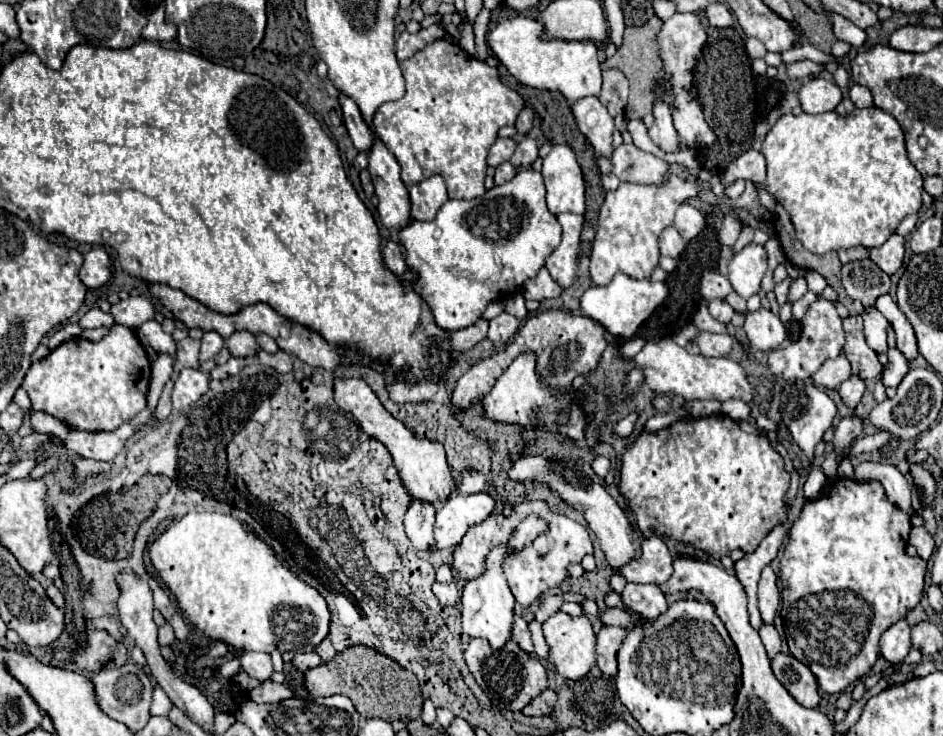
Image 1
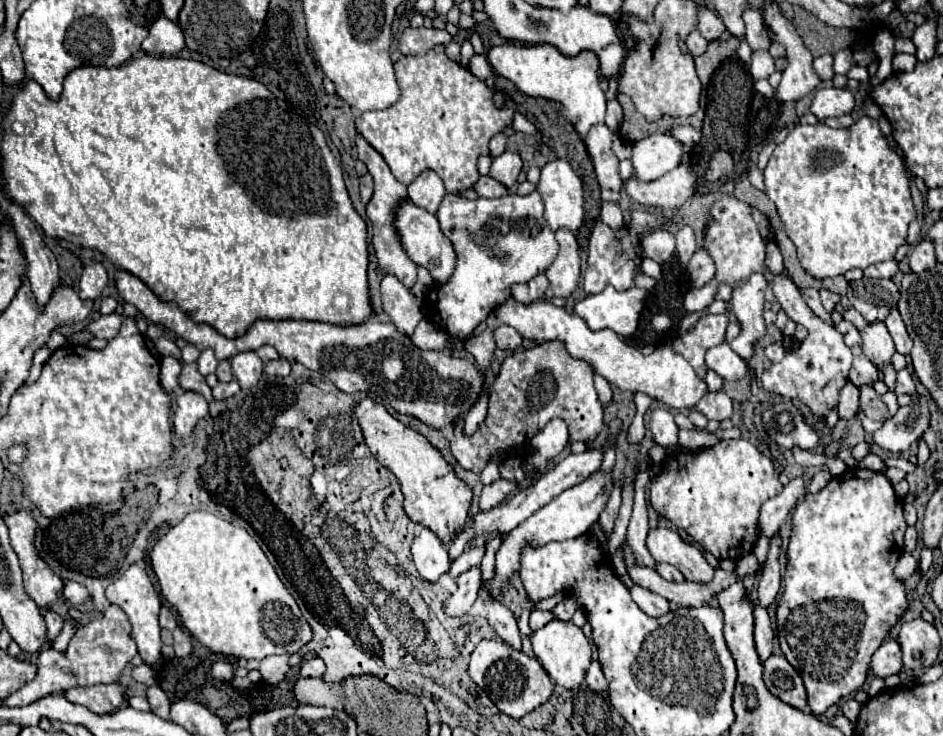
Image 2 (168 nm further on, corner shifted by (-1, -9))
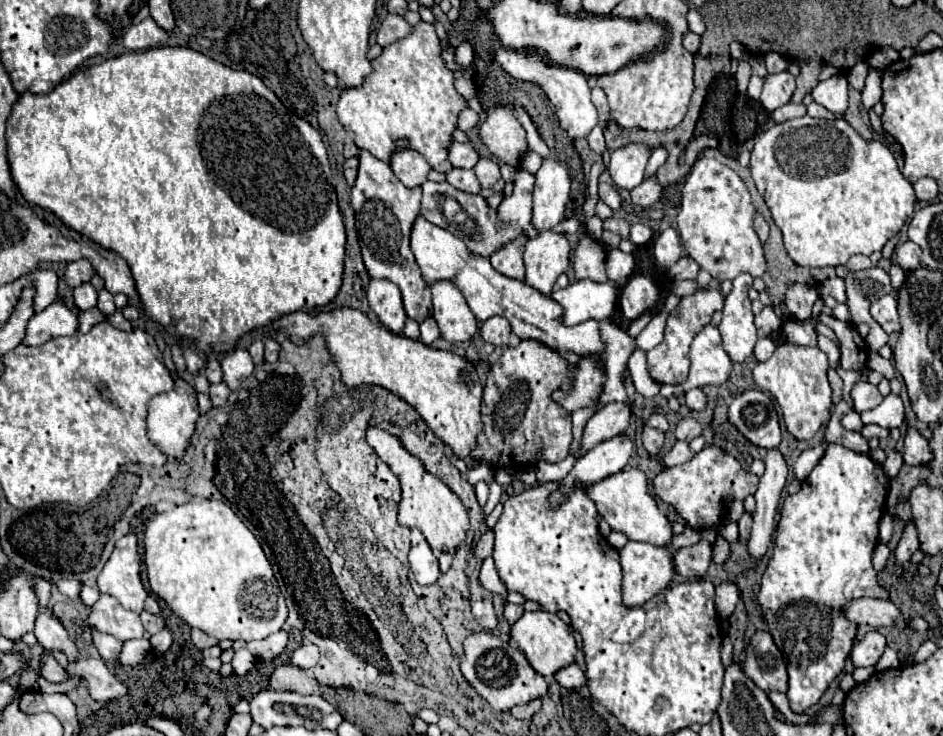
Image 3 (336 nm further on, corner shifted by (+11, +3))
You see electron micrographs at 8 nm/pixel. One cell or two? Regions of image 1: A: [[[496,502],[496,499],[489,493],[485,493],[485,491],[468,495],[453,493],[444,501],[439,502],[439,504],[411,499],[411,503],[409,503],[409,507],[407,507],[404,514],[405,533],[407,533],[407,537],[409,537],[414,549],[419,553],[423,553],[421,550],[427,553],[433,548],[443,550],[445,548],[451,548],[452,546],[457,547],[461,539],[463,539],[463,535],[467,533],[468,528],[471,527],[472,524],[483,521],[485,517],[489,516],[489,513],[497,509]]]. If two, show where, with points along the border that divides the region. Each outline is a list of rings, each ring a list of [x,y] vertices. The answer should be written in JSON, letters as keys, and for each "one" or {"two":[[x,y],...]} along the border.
{"A":{"two":[[437,504],[432,526],[433,547]]}}

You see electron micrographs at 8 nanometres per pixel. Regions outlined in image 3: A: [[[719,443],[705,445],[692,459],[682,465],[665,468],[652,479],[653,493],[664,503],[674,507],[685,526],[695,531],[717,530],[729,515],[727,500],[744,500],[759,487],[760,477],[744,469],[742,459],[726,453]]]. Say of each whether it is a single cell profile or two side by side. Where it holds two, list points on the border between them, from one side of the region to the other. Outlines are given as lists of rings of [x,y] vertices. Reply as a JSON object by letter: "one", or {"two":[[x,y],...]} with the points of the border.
{"A":"one"}

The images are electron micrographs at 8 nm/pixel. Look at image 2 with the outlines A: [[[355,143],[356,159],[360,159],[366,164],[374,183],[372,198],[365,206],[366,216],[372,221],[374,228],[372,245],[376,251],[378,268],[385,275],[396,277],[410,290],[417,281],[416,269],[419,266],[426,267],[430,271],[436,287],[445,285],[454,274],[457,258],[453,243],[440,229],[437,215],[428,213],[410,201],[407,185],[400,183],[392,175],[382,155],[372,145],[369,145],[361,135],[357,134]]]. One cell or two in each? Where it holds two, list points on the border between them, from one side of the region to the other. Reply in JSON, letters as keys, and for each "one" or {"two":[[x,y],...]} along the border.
{"A":{"two":[[408,199],[397,208],[394,226],[401,245],[407,255],[418,266]]}}

